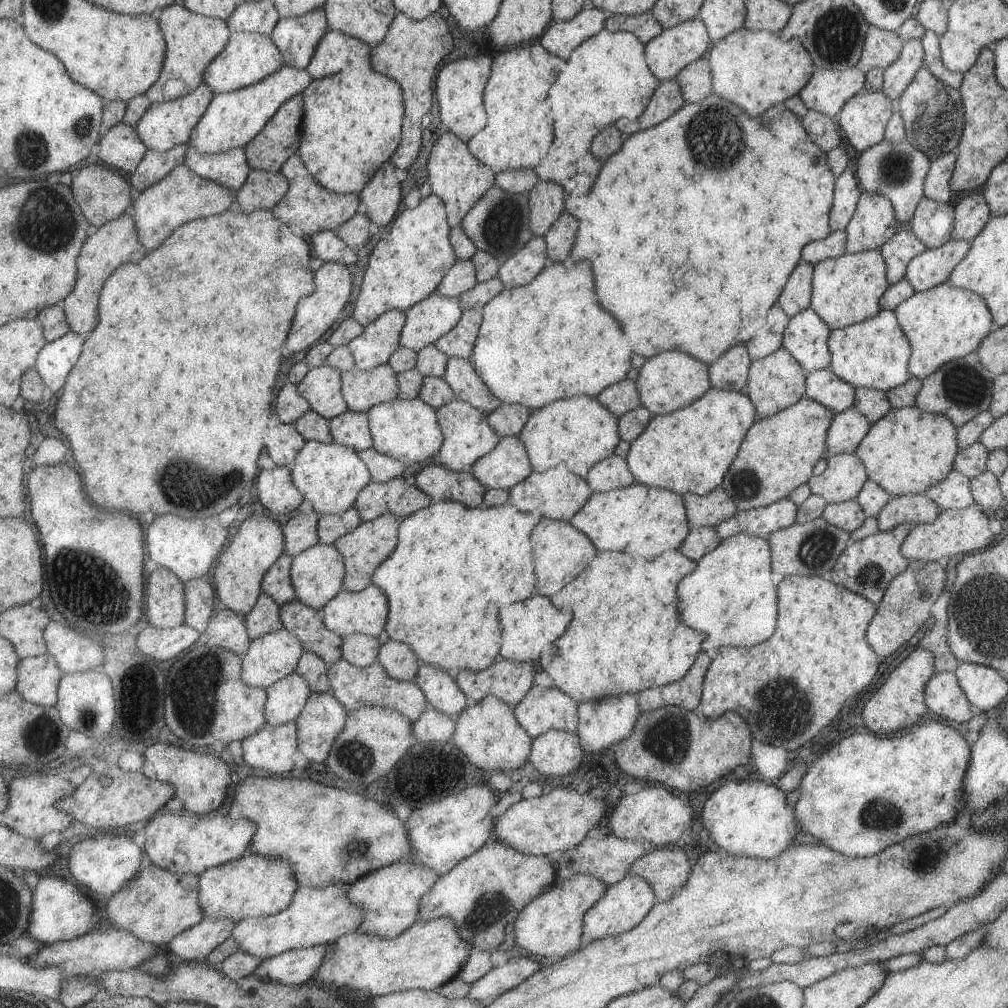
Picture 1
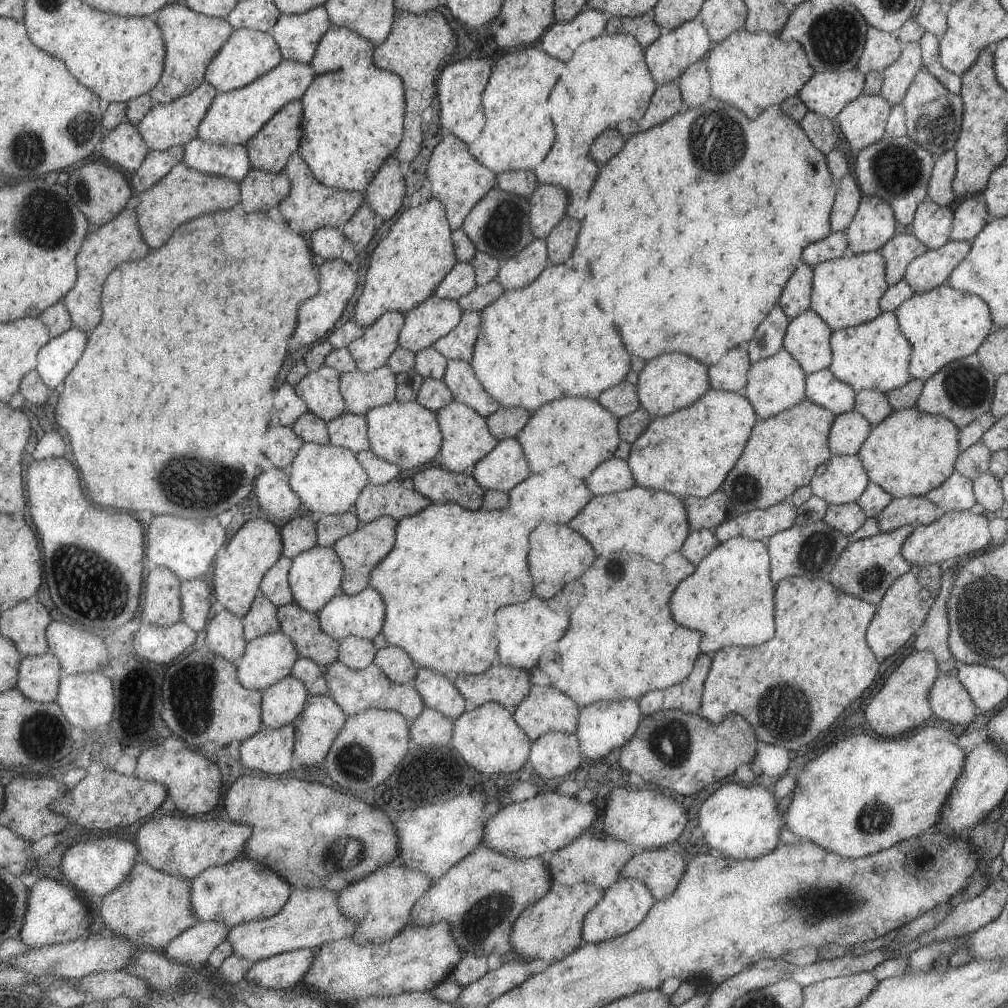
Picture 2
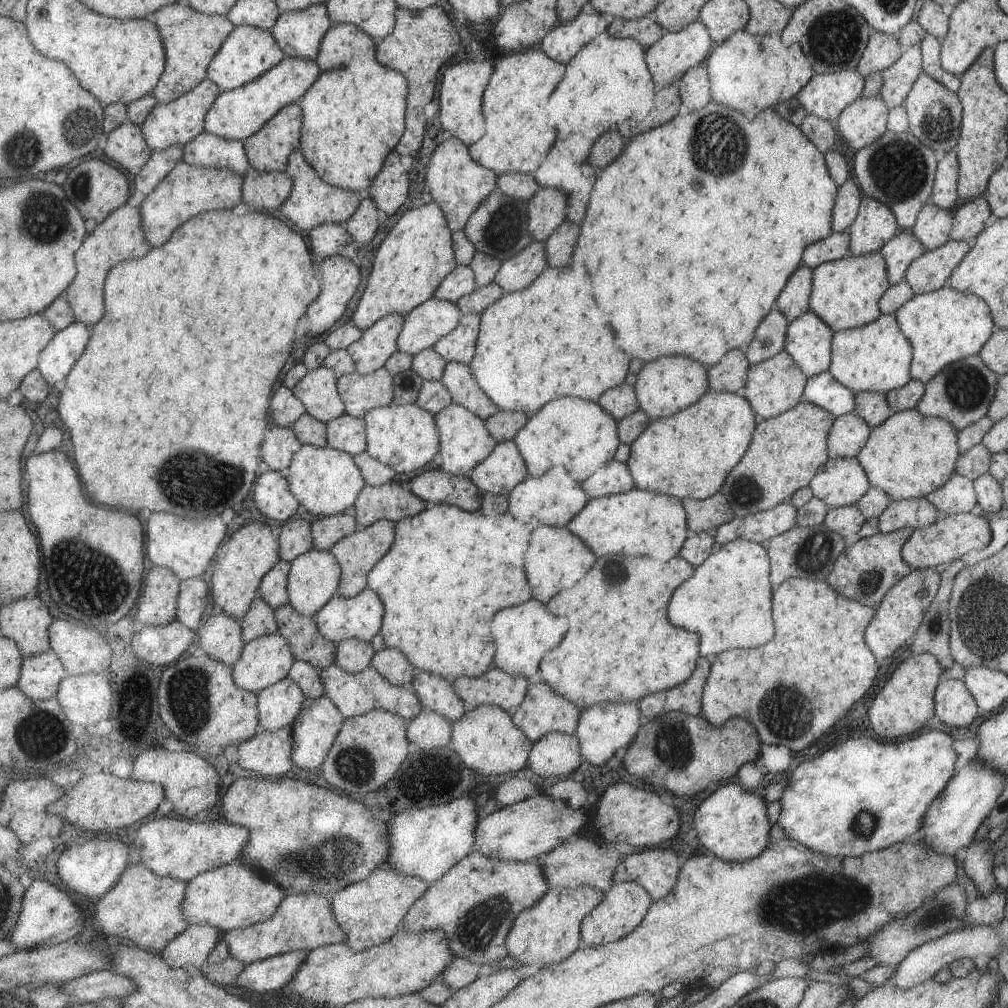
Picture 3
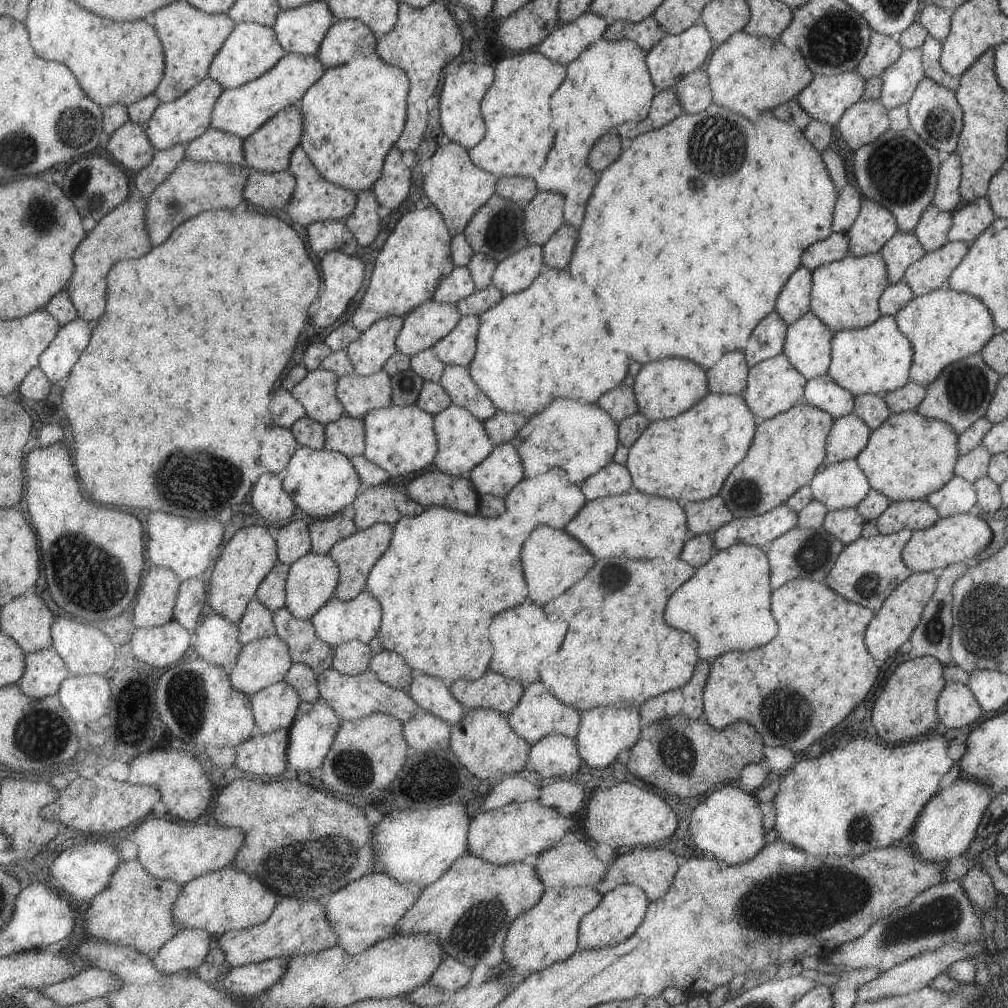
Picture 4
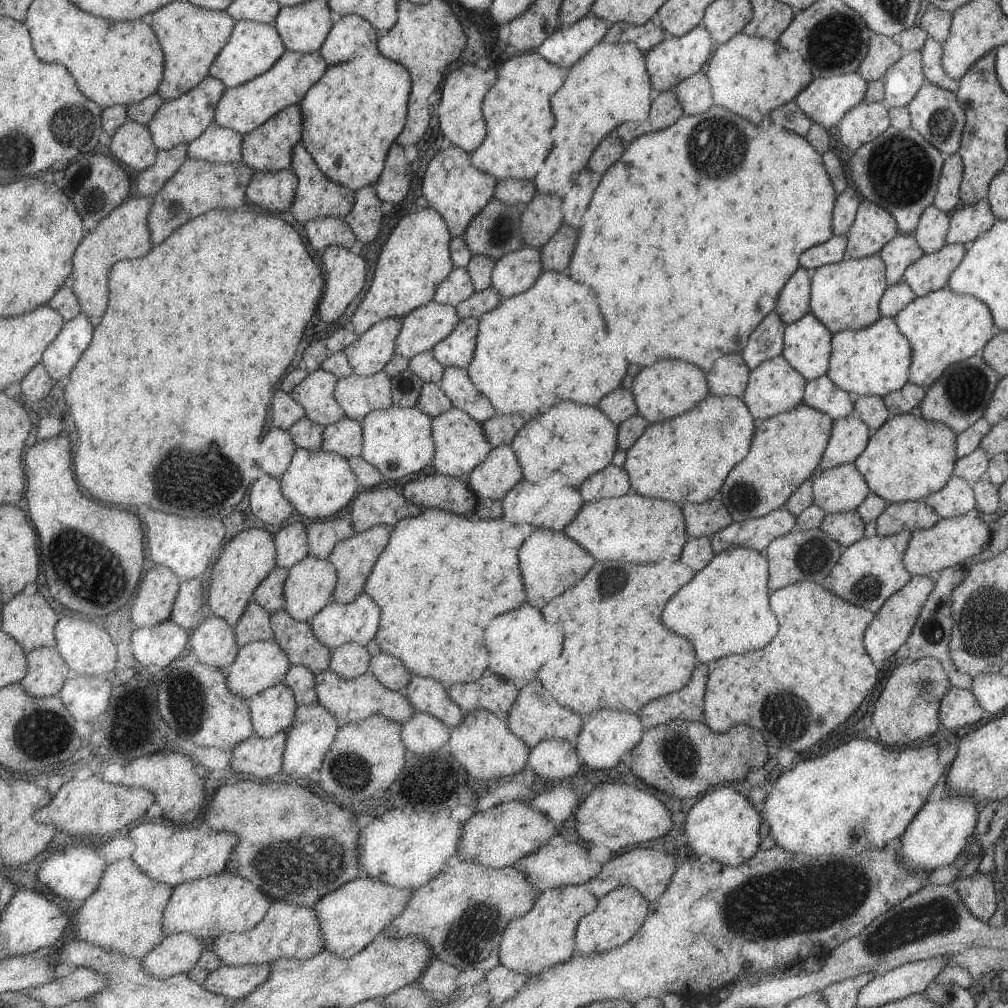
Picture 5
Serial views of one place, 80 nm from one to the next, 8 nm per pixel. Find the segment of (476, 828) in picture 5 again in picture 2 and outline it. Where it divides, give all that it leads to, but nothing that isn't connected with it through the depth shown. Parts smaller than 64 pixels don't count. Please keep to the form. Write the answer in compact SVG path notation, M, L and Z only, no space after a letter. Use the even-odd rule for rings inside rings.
M554 791L537 793L532 798L502 806L487 818L480 842L489 850L507 857L544 858L573 842L595 820L595 816L595 806L591 803L575 802L573 798L557 796Z

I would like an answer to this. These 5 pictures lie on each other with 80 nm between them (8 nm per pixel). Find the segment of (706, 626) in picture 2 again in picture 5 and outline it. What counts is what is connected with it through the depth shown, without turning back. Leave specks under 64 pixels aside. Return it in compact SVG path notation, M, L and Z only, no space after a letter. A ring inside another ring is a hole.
M731 547L714 553L707 566L694 573L693 578L671 596L661 611L661 624L689 641L696 664L712 665L718 658L748 653L771 642L777 634L778 622L768 603L769 594L768 562L763 553L745 547Z

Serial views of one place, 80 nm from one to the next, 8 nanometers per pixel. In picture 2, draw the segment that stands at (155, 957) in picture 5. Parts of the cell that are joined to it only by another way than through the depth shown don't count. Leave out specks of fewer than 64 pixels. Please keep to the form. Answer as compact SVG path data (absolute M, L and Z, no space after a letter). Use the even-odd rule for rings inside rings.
M201 921L174 938L164 952L174 963L207 969L210 956L228 939L230 928L215 921Z

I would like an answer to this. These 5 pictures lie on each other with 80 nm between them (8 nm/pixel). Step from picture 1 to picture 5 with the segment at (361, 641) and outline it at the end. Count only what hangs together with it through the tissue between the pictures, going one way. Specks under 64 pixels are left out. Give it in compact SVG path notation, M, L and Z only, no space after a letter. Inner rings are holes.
M350 642L331 650L328 669L341 678L352 679L362 675L367 670L369 654L363 645Z

